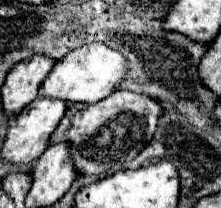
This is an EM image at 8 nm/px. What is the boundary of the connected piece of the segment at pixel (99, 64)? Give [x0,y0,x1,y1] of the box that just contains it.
[39,43,129,103]

